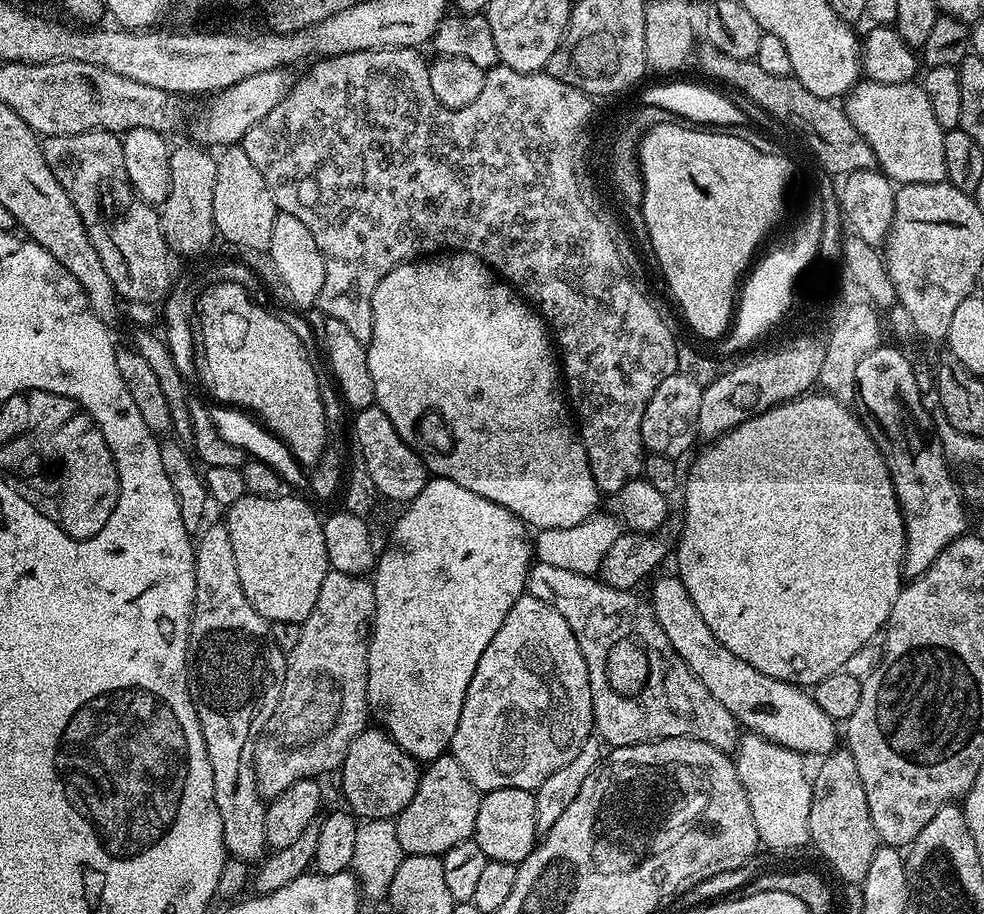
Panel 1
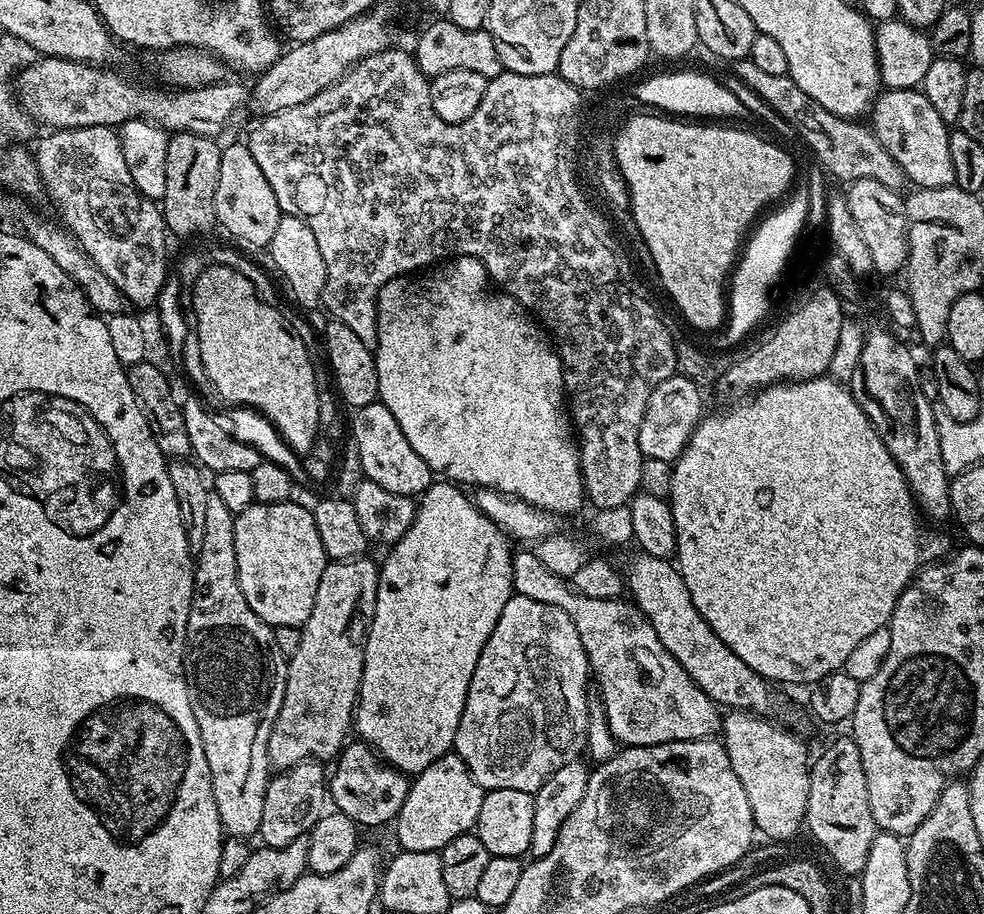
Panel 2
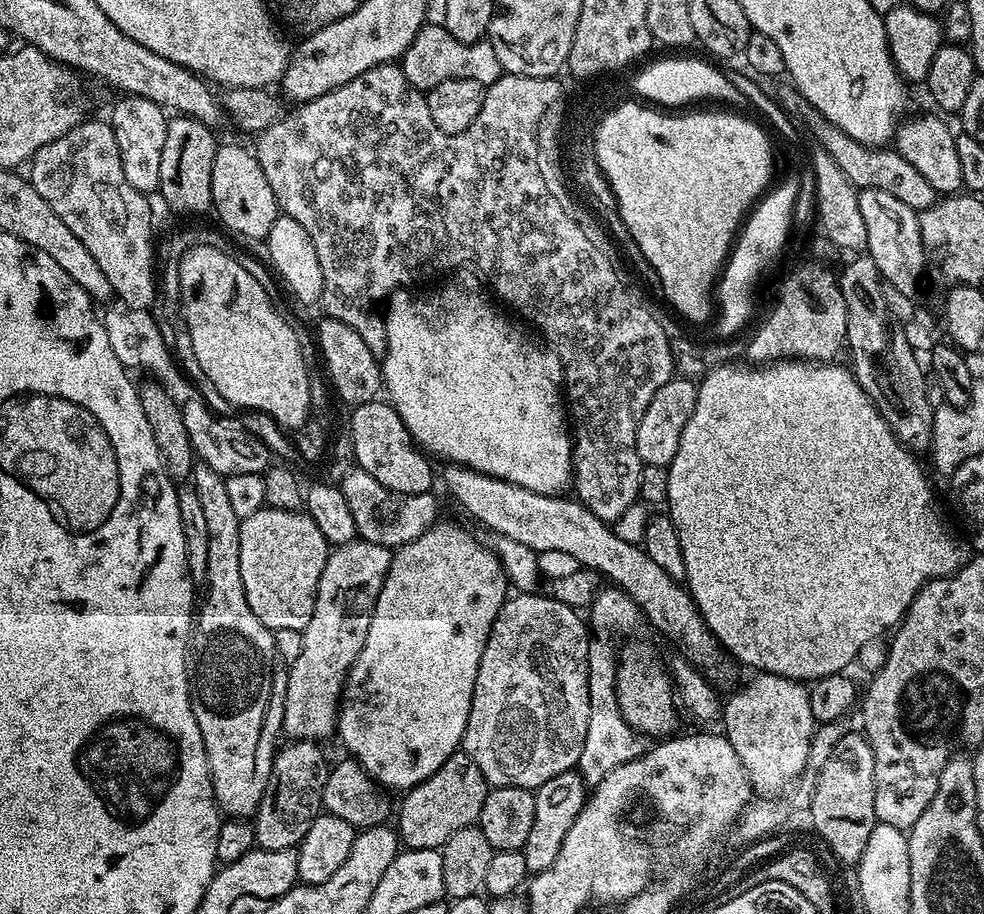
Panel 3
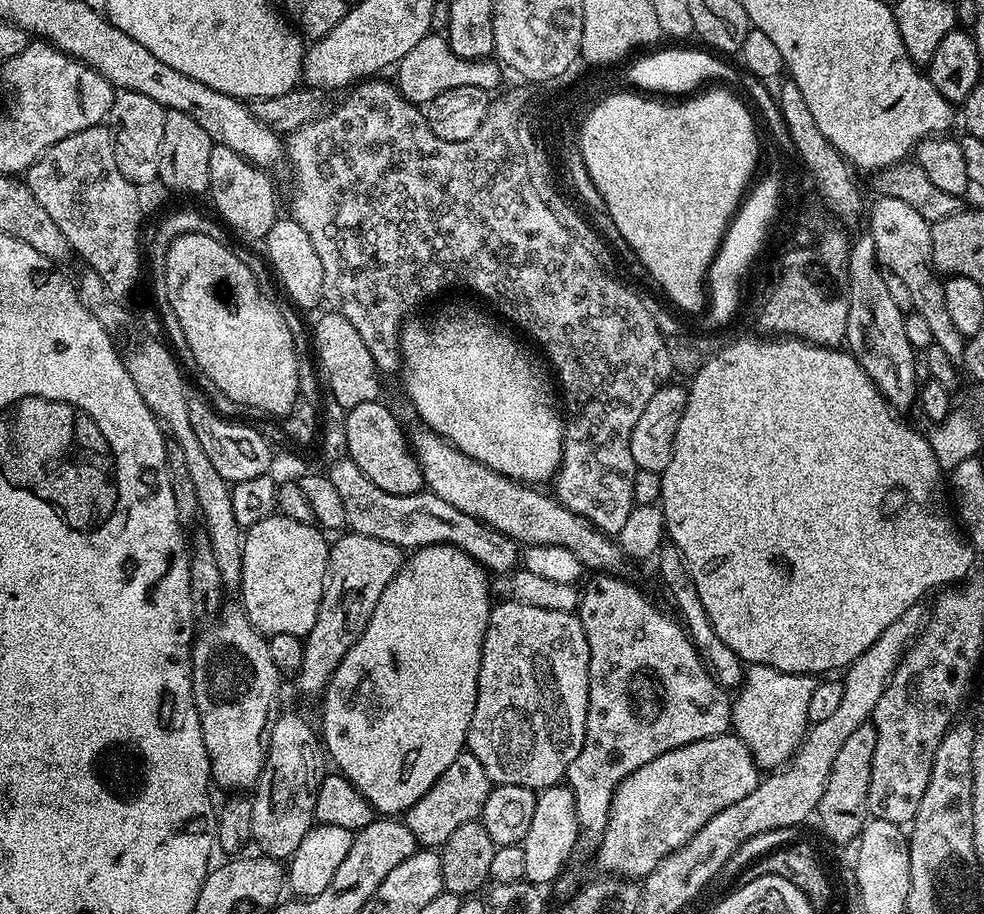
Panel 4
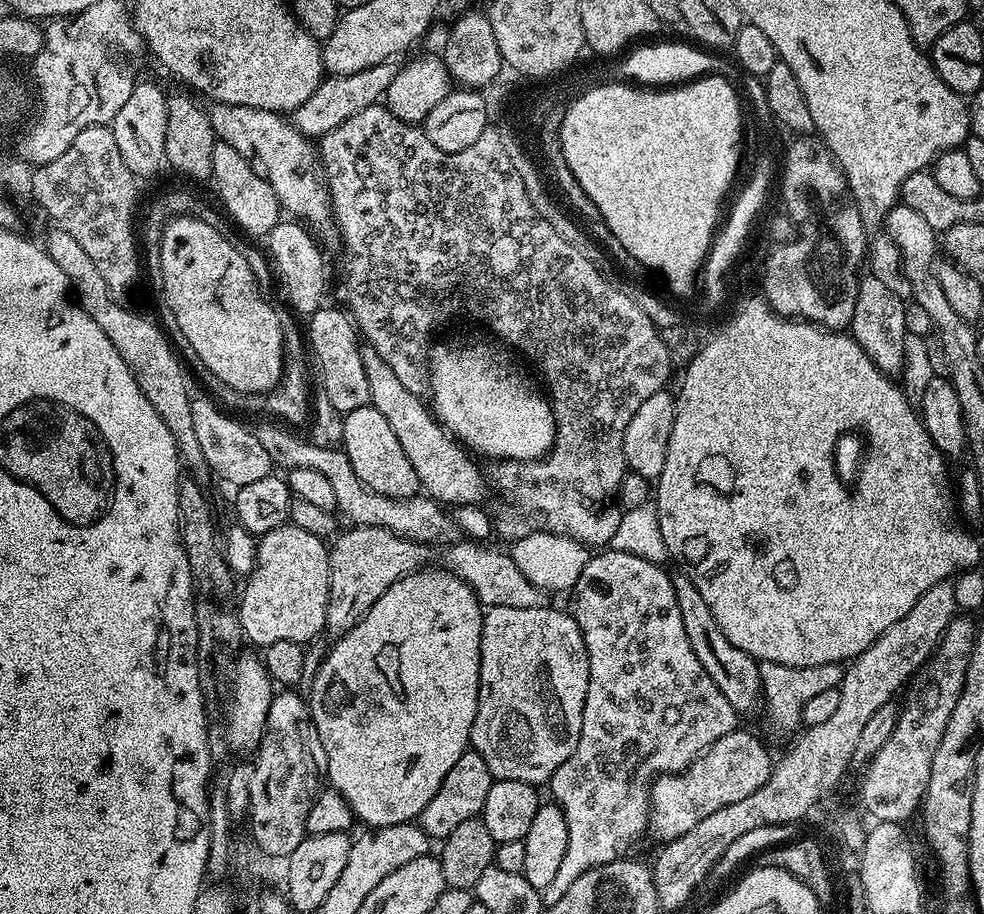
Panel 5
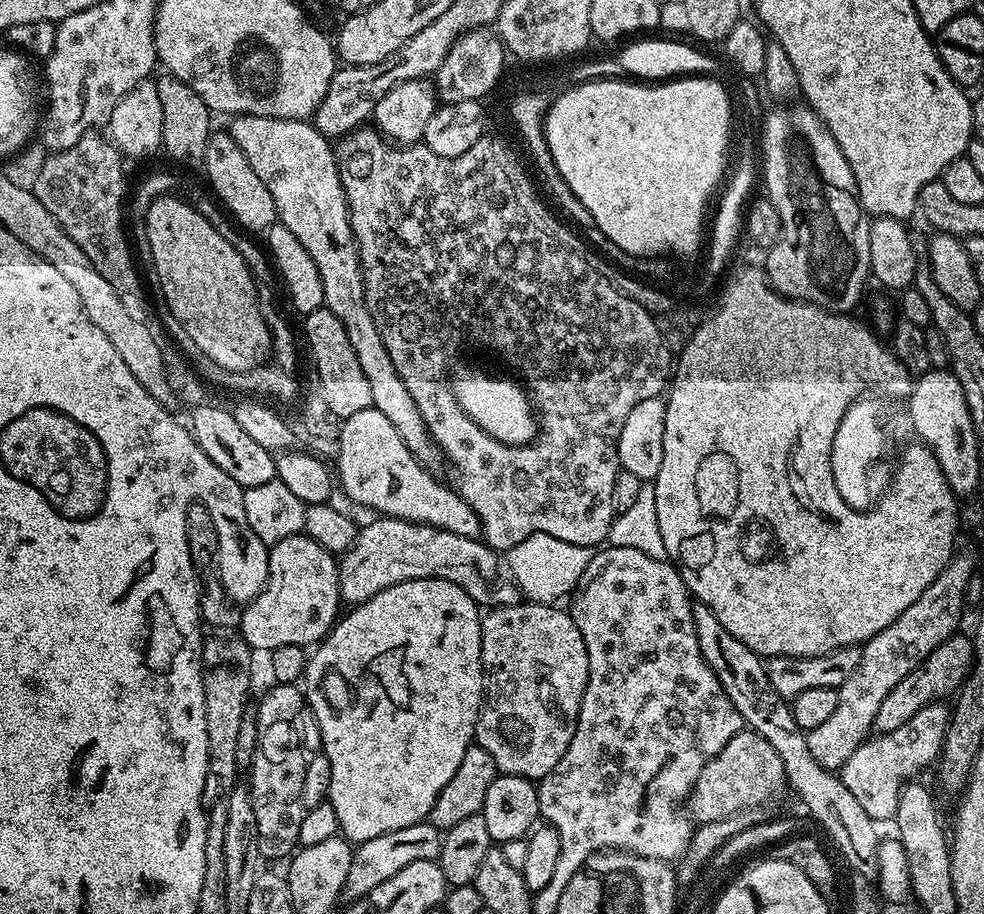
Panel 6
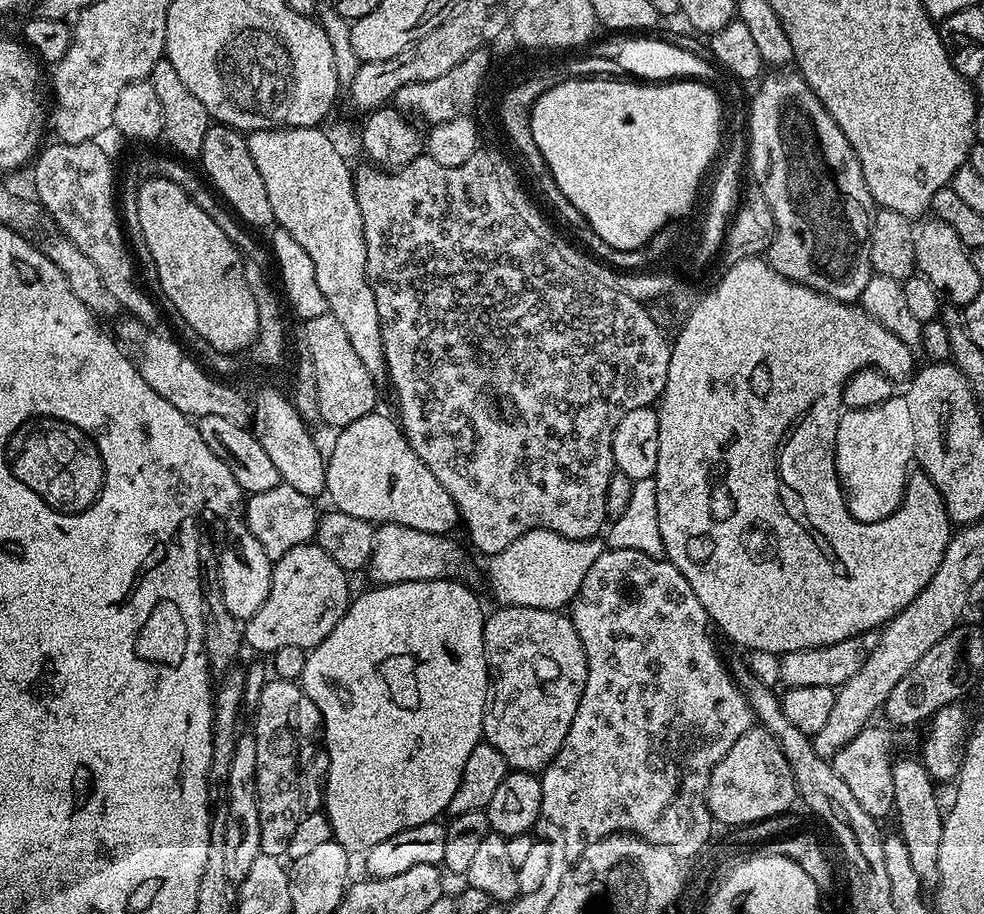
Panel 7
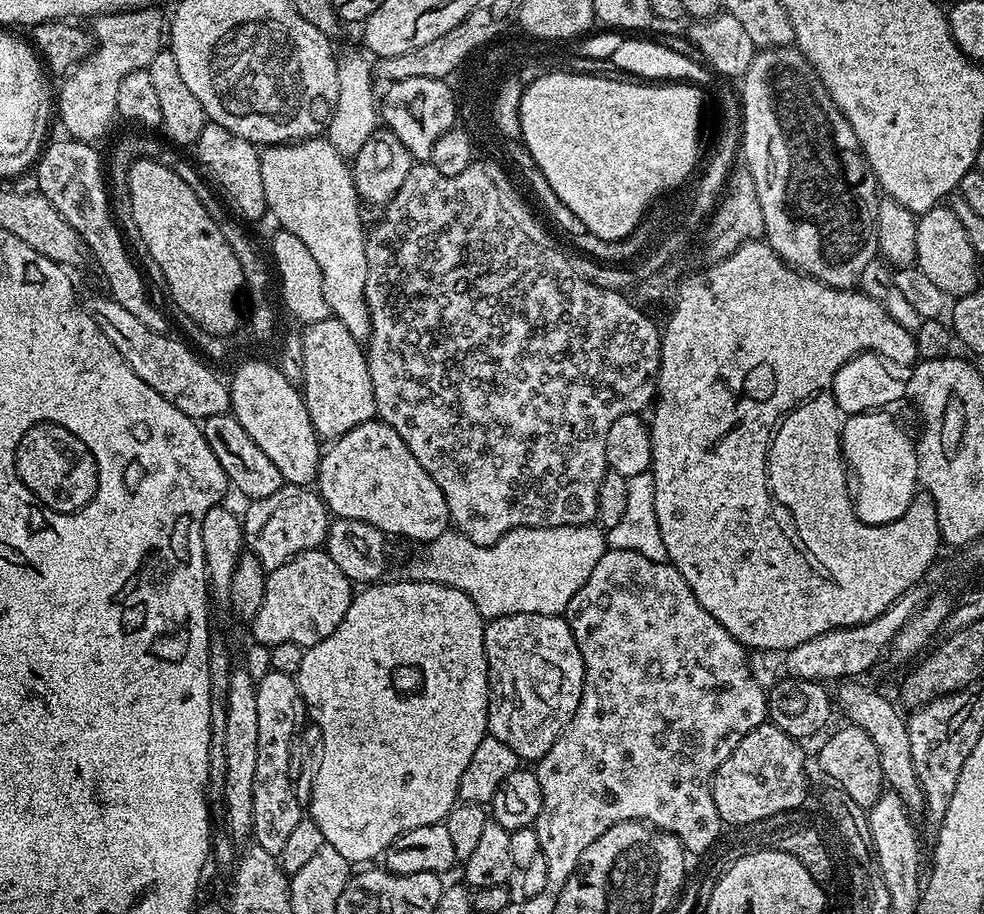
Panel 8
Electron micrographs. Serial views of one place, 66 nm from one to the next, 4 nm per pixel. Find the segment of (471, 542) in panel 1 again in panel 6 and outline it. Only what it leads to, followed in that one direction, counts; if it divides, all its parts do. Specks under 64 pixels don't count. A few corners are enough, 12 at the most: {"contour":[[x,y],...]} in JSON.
{"contour":[[411,580],[302,677],[353,845],[427,821],[473,747],[481,609]]}

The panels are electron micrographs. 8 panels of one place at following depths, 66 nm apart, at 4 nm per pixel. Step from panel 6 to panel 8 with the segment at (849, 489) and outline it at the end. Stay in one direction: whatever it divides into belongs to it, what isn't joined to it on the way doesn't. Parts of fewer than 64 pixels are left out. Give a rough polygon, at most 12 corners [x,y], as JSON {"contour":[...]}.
{"contour":[[888,413],[852,414],[840,447],[853,508],[888,525],[918,491],[915,441]]}

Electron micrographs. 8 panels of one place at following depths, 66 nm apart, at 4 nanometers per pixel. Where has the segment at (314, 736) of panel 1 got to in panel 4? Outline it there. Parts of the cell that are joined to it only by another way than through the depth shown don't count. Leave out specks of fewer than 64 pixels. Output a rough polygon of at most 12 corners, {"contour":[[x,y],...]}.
{"contour":[[351,530],[333,539],[294,684],[323,693],[406,559]]}

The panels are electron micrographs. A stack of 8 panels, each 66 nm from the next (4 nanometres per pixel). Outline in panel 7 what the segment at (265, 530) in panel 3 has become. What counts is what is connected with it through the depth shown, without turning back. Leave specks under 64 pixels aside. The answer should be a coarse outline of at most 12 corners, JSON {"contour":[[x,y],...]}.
{"contour":[[314,542],[272,565],[243,625],[264,654],[315,648],[349,606],[349,573]]}

